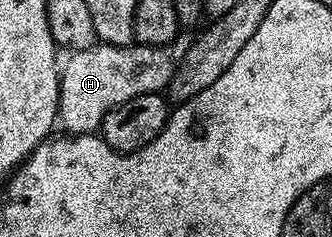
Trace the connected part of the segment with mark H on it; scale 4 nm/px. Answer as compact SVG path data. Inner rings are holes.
M99 43L87 51L74 52L68 58L71 60L65 65L62 64L57 123L66 134L89 135L98 132L103 126L105 113L152 90L151 83L147 80L147 71L143 68L147 63L148 52L143 49L135 50ZM131 63L135 67L131 67Z

